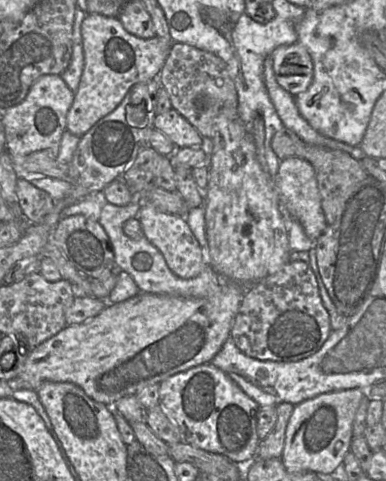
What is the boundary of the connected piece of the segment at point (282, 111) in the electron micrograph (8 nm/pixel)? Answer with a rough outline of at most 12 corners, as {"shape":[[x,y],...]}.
{"shape":[[269,58],[264,82],[283,126],[305,143],[339,150],[359,161],[359,146],[326,137],[301,116],[295,97],[277,83]]}

